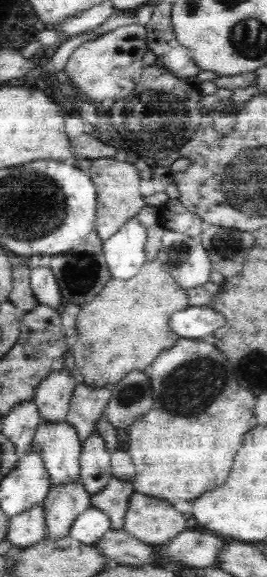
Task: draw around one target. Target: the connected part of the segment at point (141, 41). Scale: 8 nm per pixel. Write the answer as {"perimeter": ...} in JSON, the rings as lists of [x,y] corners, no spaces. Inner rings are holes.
{"perimeter":[[[130,24],[120,26],[96,40],[88,41],[76,48],[71,54],[64,72],[69,75],[72,83],[82,96],[88,100],[120,100],[130,94],[143,73],[142,58],[148,52],[147,33],[144,25]]]}

